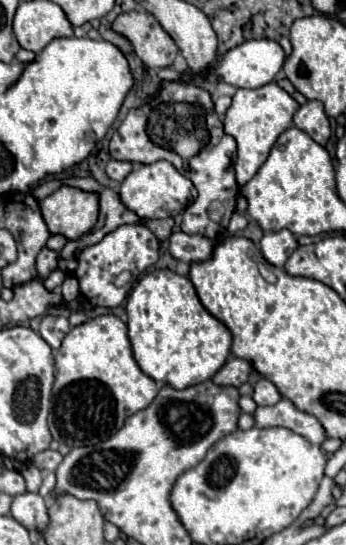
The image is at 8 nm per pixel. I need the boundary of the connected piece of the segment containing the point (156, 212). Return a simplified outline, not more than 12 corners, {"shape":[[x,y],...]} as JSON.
{"shape":[[170,162],[134,166],[120,200],[140,218],[170,218],[196,188]]}

